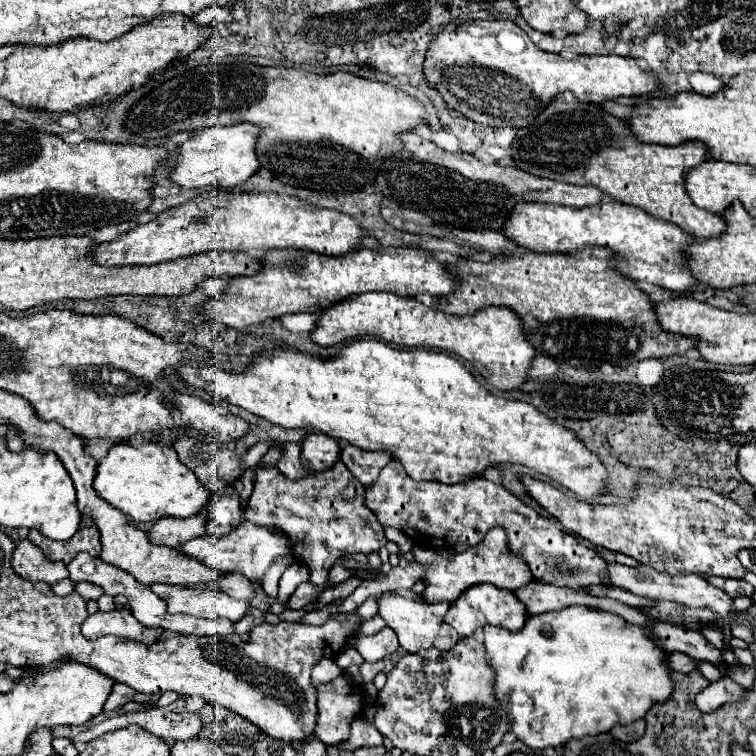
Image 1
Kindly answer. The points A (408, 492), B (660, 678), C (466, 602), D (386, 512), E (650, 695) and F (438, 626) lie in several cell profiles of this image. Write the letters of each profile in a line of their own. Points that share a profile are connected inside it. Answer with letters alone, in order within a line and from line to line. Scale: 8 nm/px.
A D
B E
C
F

